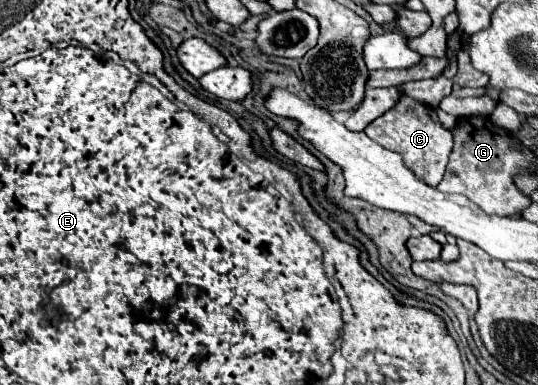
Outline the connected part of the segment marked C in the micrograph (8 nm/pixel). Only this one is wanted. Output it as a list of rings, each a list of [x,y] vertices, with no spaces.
[[[401,96],[399,104],[395,108],[391,108],[389,112],[379,116],[365,128],[365,134],[371,140],[375,140],[379,146],[399,152],[405,158],[405,166],[409,166],[409,170],[413,170],[413,174],[421,176],[425,182],[429,182],[429,186],[435,188],[443,178],[447,158],[449,158],[449,152],[453,146],[453,136],[449,130],[435,124],[429,118],[429,112],[431,110],[425,104],[415,102],[407,96]]]

